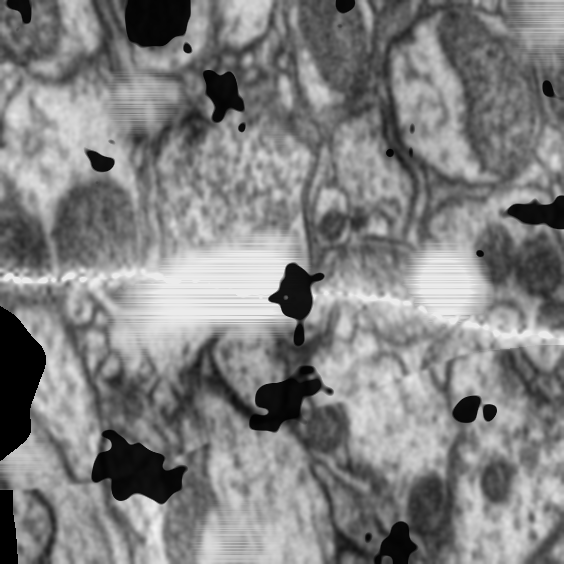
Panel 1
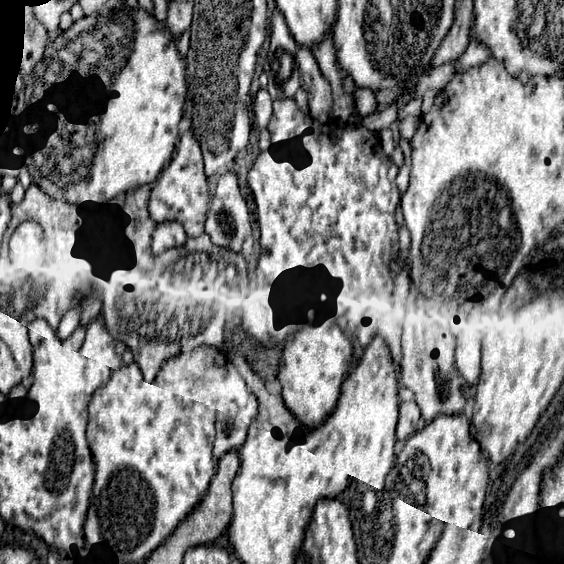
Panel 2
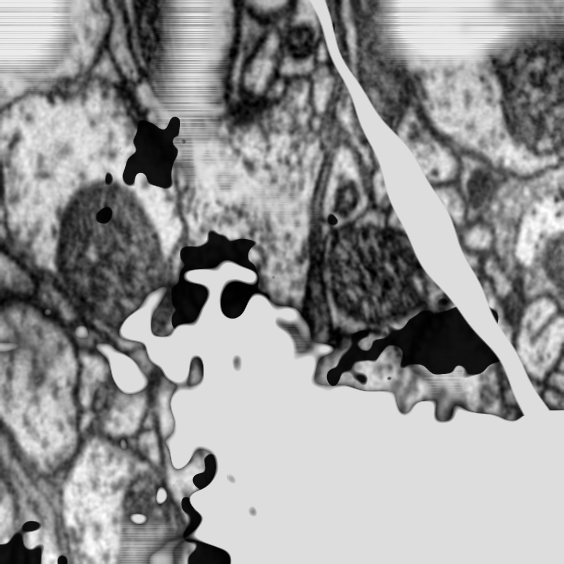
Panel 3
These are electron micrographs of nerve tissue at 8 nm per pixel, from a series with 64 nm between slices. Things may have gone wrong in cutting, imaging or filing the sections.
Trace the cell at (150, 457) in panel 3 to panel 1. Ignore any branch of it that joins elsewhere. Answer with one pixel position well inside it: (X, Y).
(163, 395)

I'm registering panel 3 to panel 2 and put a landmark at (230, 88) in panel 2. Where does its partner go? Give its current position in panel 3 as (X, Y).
(359, 59)

